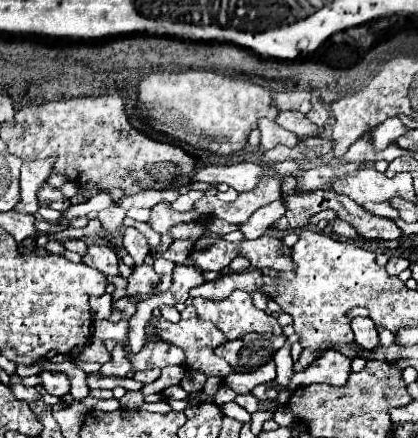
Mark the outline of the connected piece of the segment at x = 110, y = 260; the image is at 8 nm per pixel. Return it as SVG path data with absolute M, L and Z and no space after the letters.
M88 246L88 254L82 258L84 264L100 270L106 276L120 276L118 270L118 256L114 254L114 250L110 246Z

